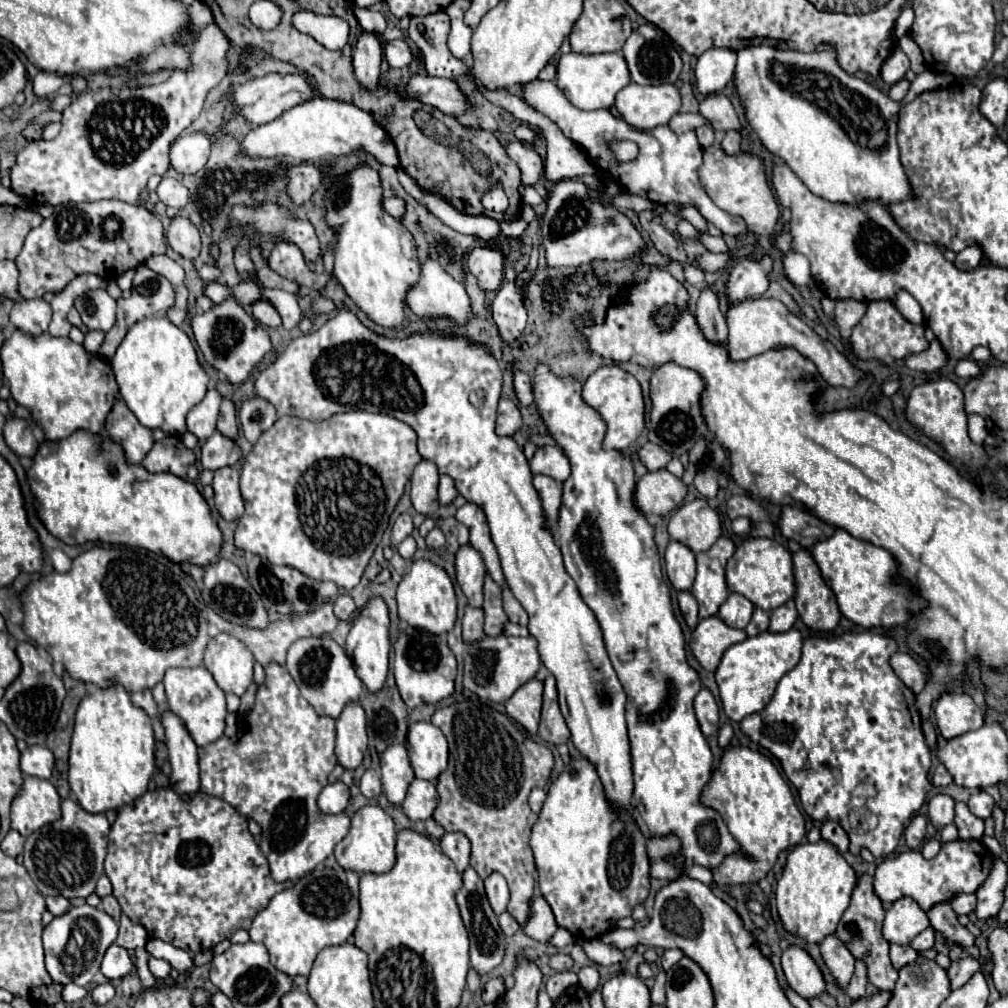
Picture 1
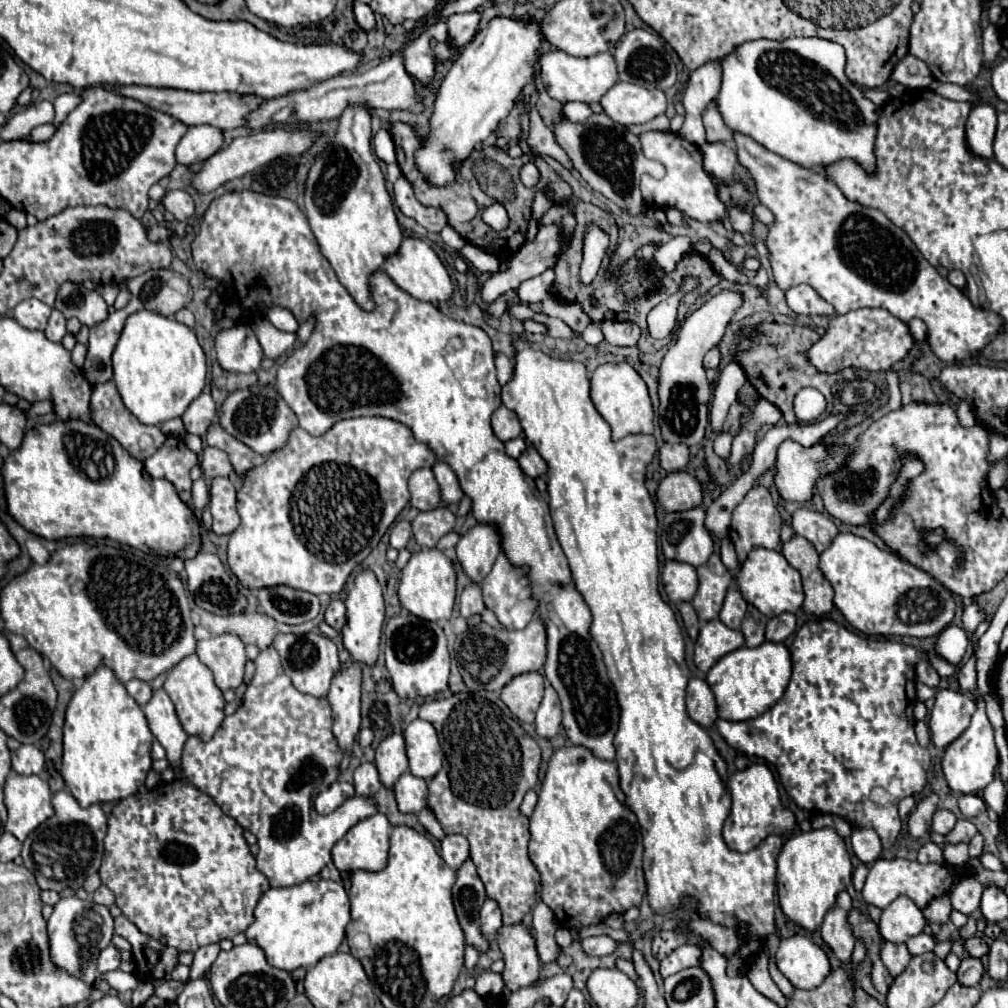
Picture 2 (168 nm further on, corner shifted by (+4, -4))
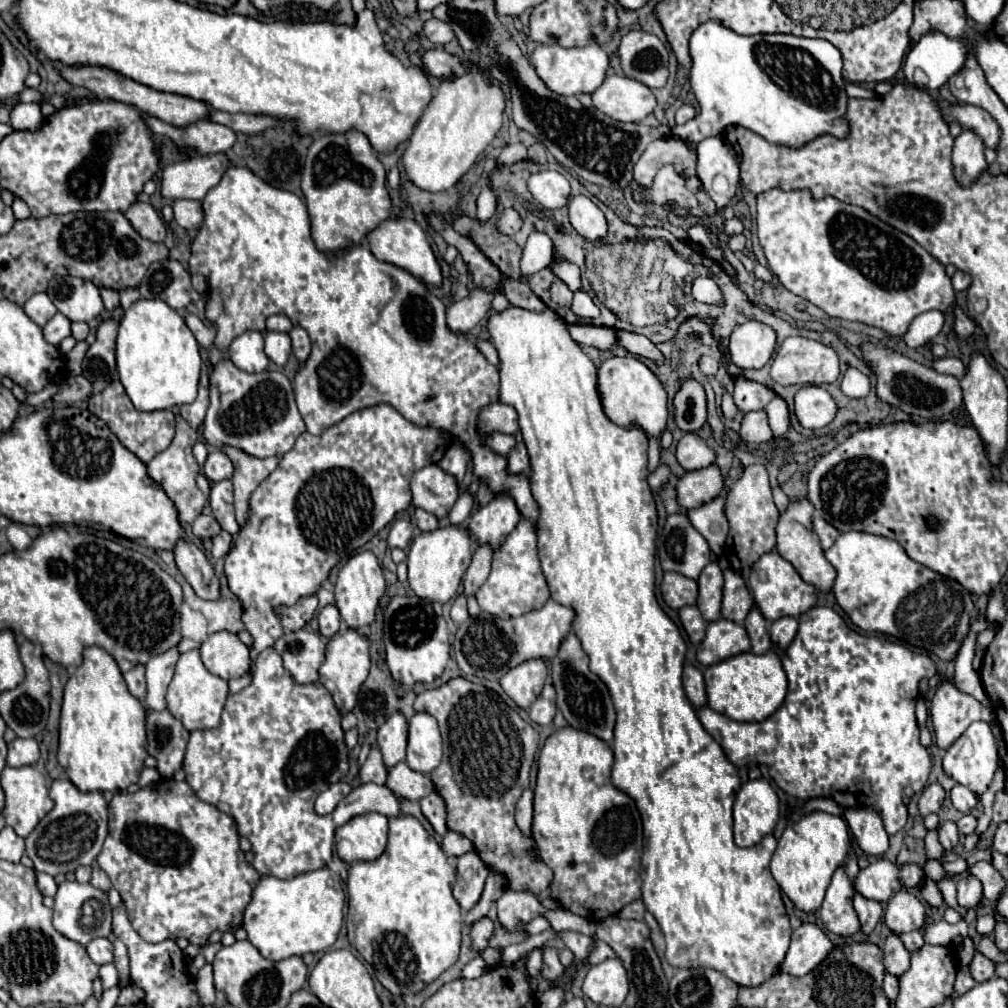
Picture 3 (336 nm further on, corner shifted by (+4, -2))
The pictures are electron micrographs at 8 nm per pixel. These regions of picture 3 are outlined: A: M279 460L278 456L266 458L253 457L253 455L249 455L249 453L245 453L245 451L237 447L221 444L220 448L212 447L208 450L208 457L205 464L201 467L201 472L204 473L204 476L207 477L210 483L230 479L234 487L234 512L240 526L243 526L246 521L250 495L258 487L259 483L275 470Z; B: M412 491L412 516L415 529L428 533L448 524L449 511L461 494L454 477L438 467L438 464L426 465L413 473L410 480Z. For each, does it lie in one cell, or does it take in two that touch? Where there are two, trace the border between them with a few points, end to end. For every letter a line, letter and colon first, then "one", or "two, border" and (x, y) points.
A: two, border (220, 448), (233, 467), (230, 479)
B: two, border (413, 508), (418, 507), (431, 512), (443, 524)

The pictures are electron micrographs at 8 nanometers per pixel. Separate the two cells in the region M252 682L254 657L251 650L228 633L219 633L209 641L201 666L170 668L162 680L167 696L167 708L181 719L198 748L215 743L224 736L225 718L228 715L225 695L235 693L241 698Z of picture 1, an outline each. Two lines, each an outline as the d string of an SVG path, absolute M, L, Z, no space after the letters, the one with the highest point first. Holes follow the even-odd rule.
M219 633L207 644L204 663L224 693L242 697L254 682L254 657L242 641Z
M203 664L199 667L170 668L165 672L162 683L167 696L167 708L181 719L198 748L215 743L224 736L225 718L228 715L226 693Z

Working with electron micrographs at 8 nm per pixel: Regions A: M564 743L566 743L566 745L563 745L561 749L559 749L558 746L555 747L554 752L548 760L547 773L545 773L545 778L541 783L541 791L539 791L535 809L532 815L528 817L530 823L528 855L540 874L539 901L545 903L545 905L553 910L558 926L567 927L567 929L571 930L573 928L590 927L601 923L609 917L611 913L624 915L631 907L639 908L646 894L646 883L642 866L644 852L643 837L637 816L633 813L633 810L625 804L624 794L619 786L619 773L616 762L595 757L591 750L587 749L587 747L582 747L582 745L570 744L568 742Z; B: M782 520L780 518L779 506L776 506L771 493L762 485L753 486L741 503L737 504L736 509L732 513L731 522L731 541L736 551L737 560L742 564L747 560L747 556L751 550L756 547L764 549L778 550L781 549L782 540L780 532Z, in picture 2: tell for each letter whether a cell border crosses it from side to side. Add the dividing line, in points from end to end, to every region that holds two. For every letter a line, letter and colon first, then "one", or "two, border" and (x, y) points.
A: one
B: one

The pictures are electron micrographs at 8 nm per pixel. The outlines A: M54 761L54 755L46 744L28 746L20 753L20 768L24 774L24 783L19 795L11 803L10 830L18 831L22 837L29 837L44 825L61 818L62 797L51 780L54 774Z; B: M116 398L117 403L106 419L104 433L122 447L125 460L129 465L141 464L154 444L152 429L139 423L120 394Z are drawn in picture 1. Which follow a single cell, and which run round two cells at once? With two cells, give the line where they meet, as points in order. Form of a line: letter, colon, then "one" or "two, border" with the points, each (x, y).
A: two, border (24, 776), (30, 775), (50, 779)
B: one

